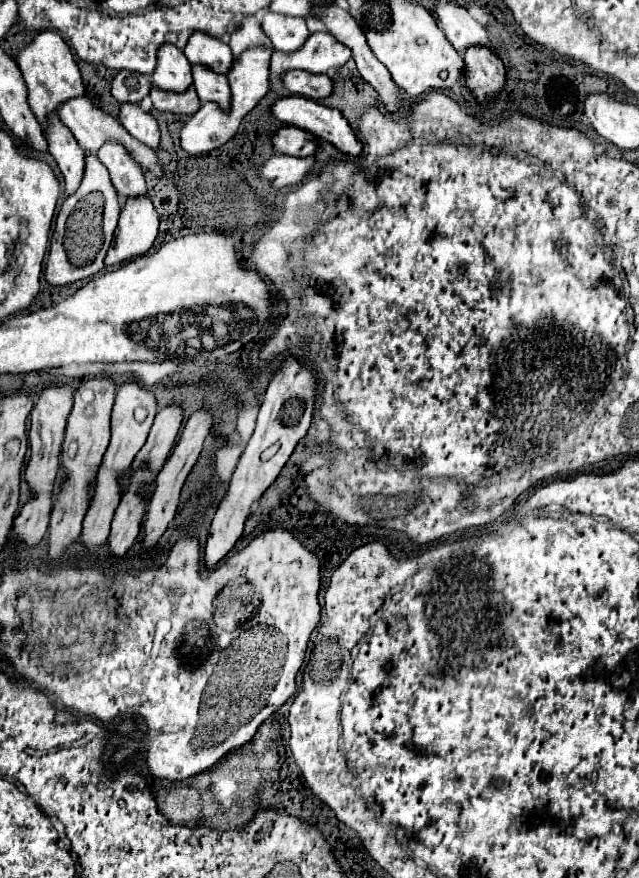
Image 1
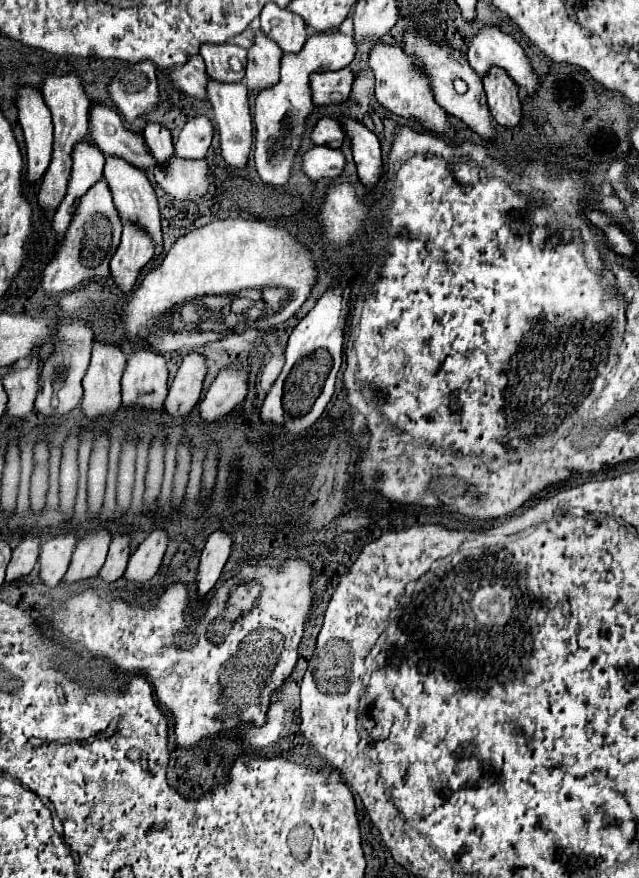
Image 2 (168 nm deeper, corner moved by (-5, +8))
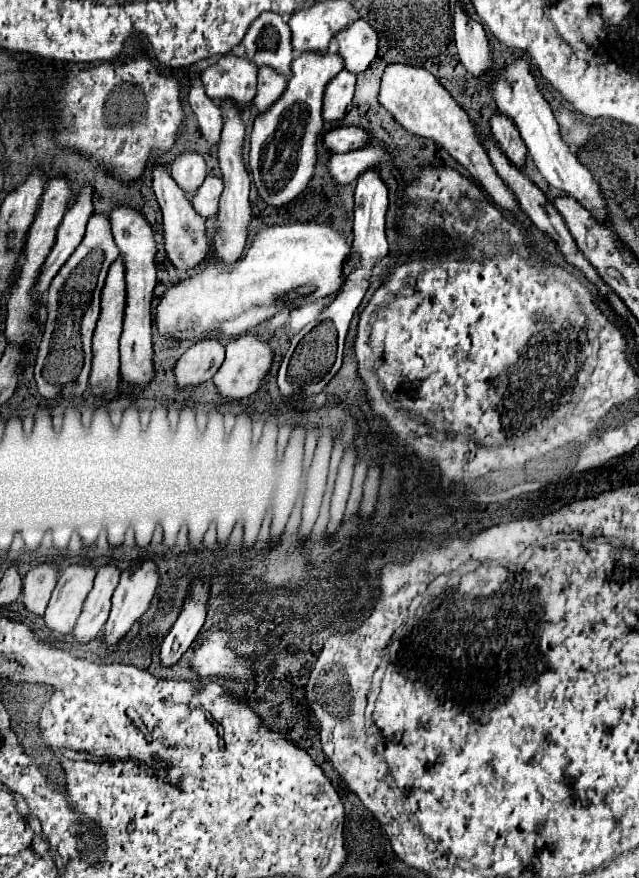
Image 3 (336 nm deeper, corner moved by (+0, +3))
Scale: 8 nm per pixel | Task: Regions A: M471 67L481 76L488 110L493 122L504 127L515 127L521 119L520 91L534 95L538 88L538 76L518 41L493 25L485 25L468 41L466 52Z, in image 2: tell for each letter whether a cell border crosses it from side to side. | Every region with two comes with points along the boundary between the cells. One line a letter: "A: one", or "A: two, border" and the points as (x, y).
A: two, border (481, 76), (493, 65), (496, 65), (502, 68), (521, 89)

